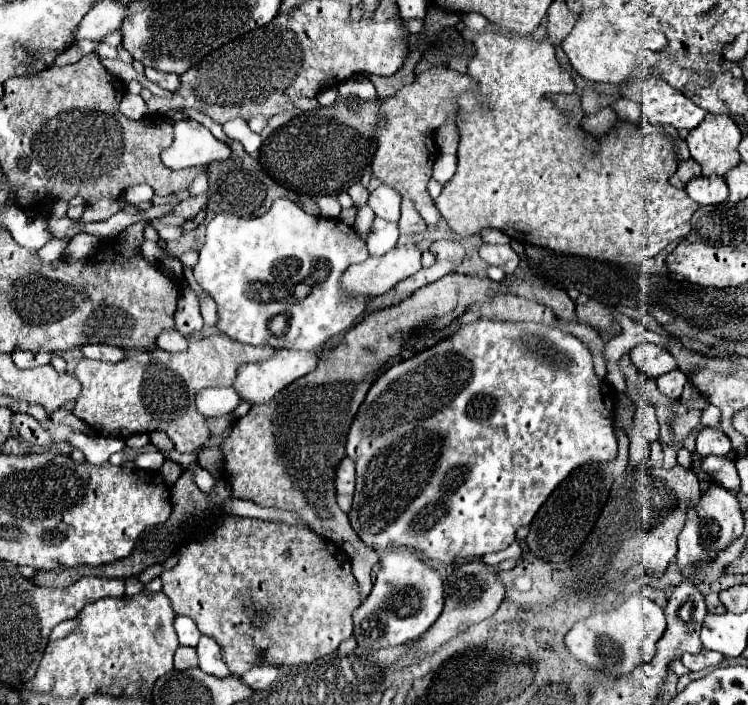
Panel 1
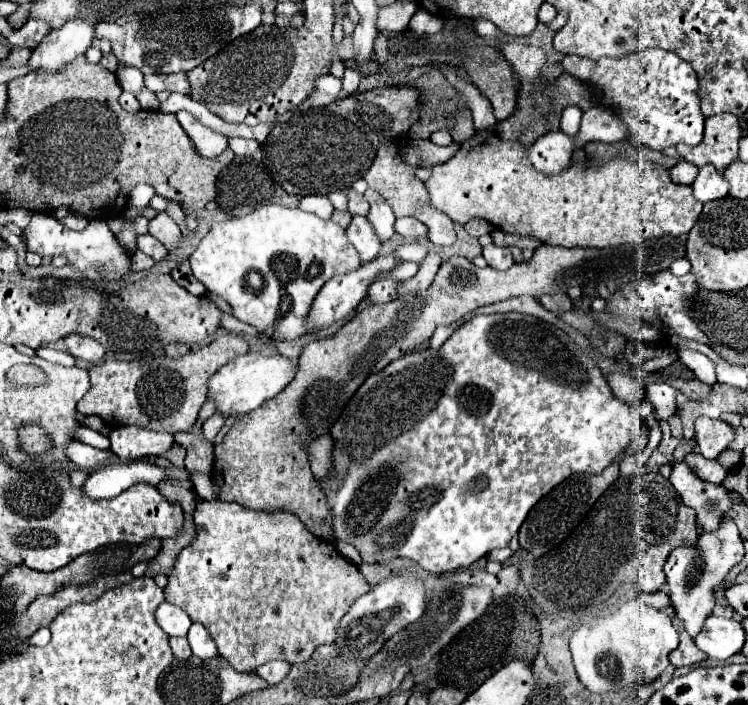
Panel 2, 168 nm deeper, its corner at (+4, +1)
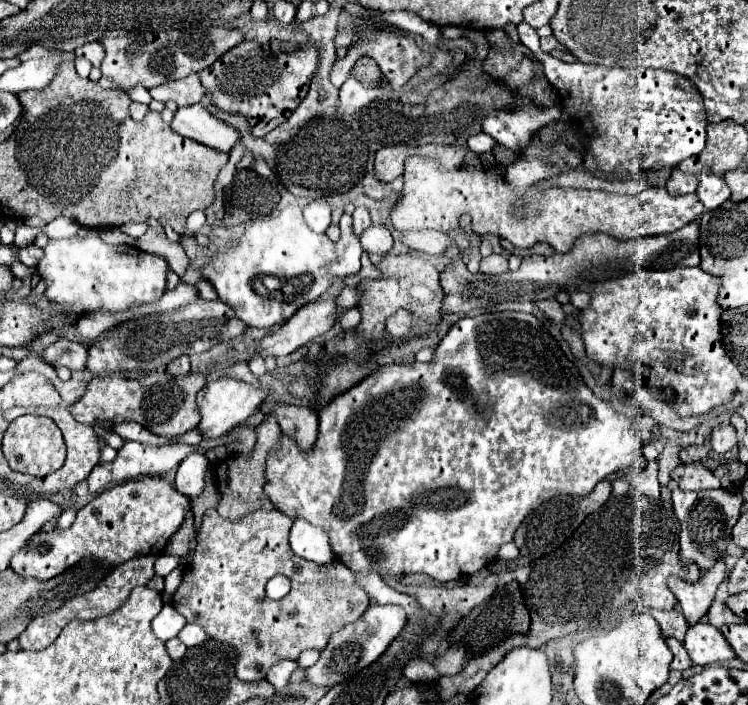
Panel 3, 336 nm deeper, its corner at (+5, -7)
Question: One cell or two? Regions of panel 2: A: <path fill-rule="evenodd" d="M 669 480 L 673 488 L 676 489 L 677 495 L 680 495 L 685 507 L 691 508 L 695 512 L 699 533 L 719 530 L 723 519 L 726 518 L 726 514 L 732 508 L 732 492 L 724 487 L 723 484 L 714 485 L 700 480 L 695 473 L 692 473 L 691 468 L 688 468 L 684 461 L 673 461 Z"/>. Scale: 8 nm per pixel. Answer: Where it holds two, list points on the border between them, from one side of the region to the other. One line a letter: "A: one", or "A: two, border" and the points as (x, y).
A: one

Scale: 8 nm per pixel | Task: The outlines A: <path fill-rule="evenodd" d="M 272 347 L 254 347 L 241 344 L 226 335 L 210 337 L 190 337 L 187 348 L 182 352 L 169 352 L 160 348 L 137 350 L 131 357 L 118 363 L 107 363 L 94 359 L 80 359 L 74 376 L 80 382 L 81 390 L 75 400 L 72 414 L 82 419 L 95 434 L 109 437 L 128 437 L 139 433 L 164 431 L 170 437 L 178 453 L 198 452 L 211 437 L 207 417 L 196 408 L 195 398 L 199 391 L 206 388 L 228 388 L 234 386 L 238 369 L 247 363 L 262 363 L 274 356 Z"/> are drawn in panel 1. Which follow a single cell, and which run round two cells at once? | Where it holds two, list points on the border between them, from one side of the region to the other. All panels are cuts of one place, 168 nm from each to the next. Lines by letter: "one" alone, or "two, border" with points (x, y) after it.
A: one

